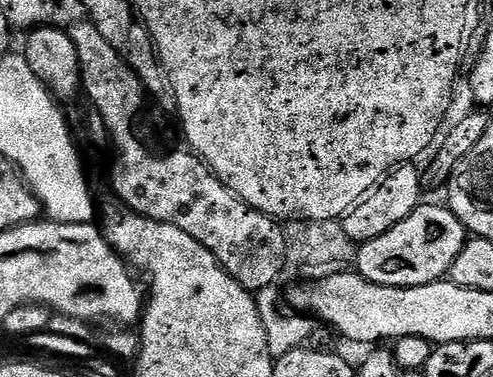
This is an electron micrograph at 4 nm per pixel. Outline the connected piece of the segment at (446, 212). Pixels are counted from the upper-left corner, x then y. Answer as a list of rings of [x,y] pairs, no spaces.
[[[448,205],[417,207],[407,220],[395,224],[391,232],[383,232],[383,236],[375,236],[375,240],[360,243],[355,250],[355,270],[361,277],[380,286],[426,286],[432,282],[442,281],[448,275],[455,256],[464,248],[467,241],[465,225],[459,221]]]

